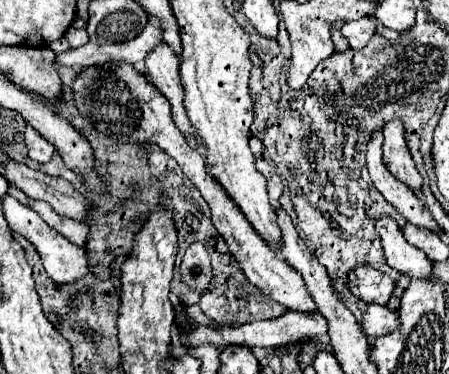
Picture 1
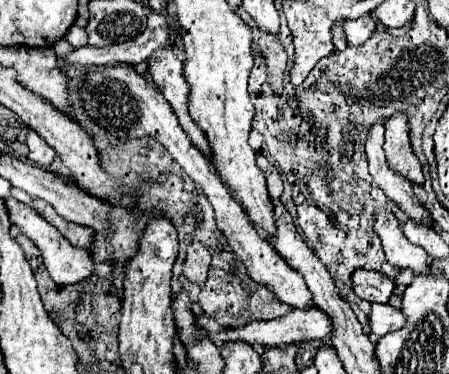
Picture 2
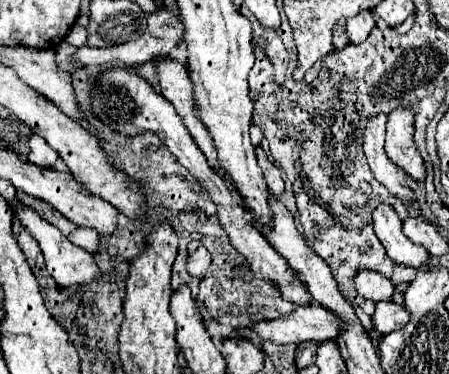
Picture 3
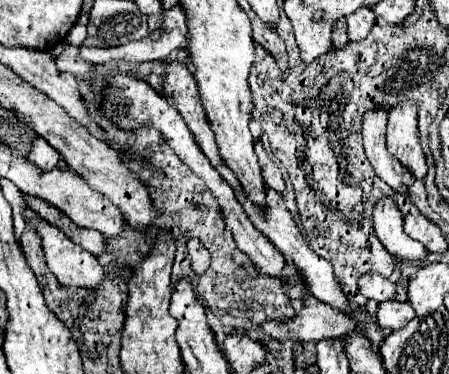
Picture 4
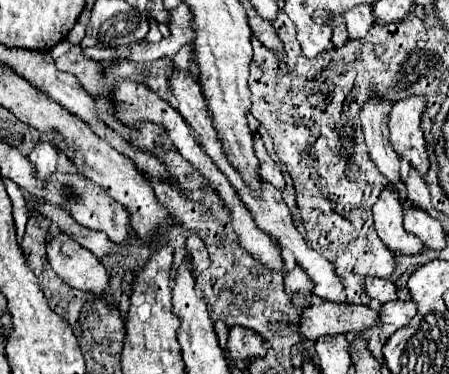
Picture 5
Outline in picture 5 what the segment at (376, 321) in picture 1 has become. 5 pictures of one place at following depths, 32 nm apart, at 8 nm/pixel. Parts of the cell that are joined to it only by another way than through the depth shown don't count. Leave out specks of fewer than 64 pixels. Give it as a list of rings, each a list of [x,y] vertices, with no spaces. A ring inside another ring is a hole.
[[[394,300],[394,302],[380,306],[380,324],[384,324],[384,326],[390,324],[394,328],[402,328],[414,316],[416,316],[416,306],[412,304],[412,300],[406,300],[406,302]]]

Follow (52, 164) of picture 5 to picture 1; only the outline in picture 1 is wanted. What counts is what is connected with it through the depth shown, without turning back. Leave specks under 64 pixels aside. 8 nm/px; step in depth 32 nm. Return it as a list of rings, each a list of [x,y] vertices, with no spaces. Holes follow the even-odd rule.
[[[26,126],[24,130],[24,142],[28,146],[28,156],[40,164],[46,164],[50,158],[52,158],[52,152],[54,152],[54,146],[44,140],[32,126]]]

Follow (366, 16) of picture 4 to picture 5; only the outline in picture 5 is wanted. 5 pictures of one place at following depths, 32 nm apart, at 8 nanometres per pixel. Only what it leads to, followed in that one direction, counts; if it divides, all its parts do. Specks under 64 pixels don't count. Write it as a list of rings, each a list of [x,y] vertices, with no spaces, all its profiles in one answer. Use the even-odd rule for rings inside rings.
[[[358,6],[358,8],[350,10],[350,12],[346,12],[344,20],[346,20],[346,28],[348,28],[348,34],[350,34],[350,40],[364,38],[368,34],[370,26],[376,22],[372,6]]]

